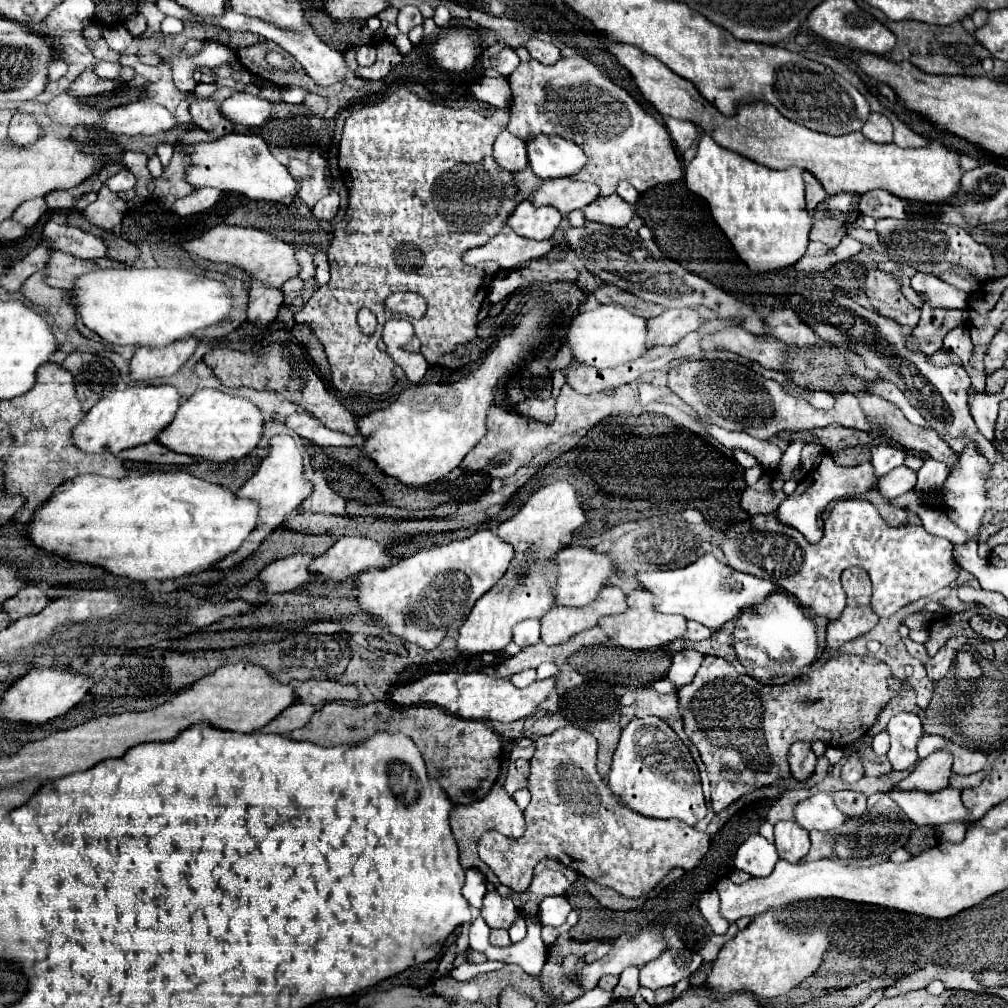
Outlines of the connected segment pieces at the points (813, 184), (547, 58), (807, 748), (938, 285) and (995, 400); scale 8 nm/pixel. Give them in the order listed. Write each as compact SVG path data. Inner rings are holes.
M803 172L803 180L805 180L805 198L807 198L807 208L815 210L819 202L823 202L827 198L825 188L819 184L819 180L815 180L815 176L811 176L811 172Z
M531 38L525 48L529 50L531 58L539 60L541 64L555 64L559 58L561 58L561 52L555 44L549 44L549 42L543 42L539 38Z
M795 742L789 750L789 764L791 764L791 774L797 780L805 780L811 776L813 768L815 768L815 754L809 742Z
M915 272L911 276L911 286L915 292L927 296L931 306L935 308L967 308L969 306L969 294L949 286L947 282L939 280L933 274Z
M977 392L975 398L971 398L971 402L969 402L971 416L973 416L979 432L991 442L995 440L993 432L995 432L995 420L997 420L997 406L1001 400L1003 400L1003 394Z

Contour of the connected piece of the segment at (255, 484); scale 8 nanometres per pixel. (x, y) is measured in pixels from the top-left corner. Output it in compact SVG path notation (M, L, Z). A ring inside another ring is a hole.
M279 434L279 436L273 436L271 438L271 444L269 444L269 454L263 458L259 470L243 484L243 488L237 492L237 496L241 498L253 498L259 502L261 510L259 510L259 522L257 522L257 528L251 532L251 536L243 542L243 546L239 548L239 552L233 552L229 556L225 556L217 568L225 570L225 568L233 568L235 564L239 564L241 560L245 560L247 556L251 556L259 544L273 532L277 530L289 514L293 514L295 510L299 510L299 506L303 504L303 500L313 492L313 482L305 478L303 474L303 452L301 448L297 446L295 438L293 436L287 436L287 434Z

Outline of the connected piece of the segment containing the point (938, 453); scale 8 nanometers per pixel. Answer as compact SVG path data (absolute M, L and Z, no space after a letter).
M845 376L845 378L837 378L835 380L835 388L839 388L839 394L841 392L851 392L851 394L855 394L859 400L861 400L861 406L863 406L863 410L865 410L865 414L873 420L873 422L879 422L879 424L883 424L883 434L885 436L889 436L889 438L893 438L897 444L901 444L903 448L909 448L909 450L919 450L919 452L927 452L927 454L931 454L933 458L937 458L937 460L943 460L947 466L949 466L949 470L951 468L955 468L955 462L957 462L957 456L955 456L955 452L937 436L937 432L933 432L931 428L921 428L921 426L913 426L903 414L901 414L901 410L897 408L897 406L893 406L893 404L889 404L887 400L883 400L883 398L879 398L879 396L871 396L871 394L863 394L861 390L863 390L863 384L861 384L861 380L857 380L857 378L849 378L849 376Z

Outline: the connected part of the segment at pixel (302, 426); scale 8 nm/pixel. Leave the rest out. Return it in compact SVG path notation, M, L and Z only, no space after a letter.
M299 412L293 414L285 420L285 424L299 436L311 440L317 446L363 446L367 436L363 434L345 434L345 432L335 432L329 430L321 420L315 420L309 412Z

